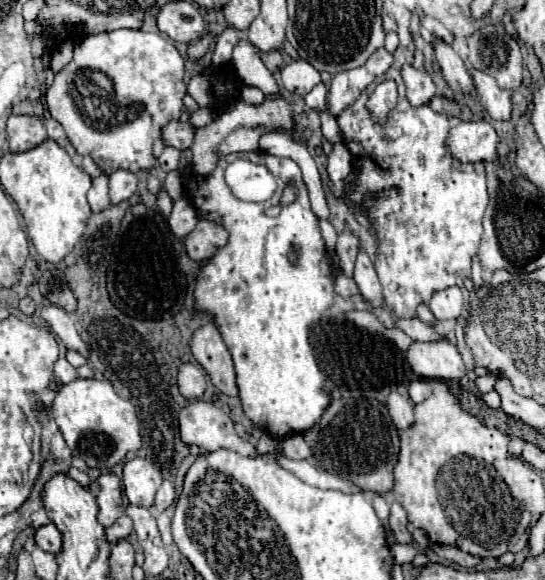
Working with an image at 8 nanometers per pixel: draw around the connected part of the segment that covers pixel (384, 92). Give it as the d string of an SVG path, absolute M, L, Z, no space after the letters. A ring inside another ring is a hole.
M384 80L376 84L374 92L366 100L366 110L370 112L370 118L376 124L384 124L388 120L388 114L394 110L398 92L396 92L396 82L394 80Z

